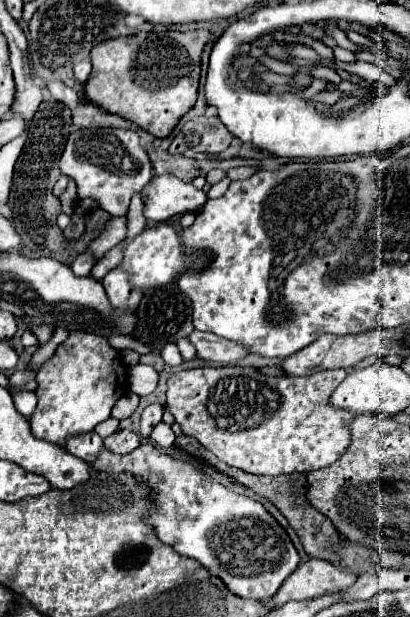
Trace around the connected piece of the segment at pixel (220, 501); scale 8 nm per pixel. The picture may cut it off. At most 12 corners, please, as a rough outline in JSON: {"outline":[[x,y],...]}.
{"outline":[[150,443],[94,467],[146,481],[160,541],[238,597],[298,567],[260,501]]}

